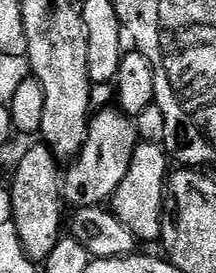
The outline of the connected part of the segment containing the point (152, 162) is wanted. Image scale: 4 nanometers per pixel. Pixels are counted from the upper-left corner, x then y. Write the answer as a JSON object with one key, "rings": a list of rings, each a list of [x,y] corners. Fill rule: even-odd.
{"rings":[[[140,142],[133,153],[133,161],[129,165],[129,173],[125,173],[125,181],[117,185],[115,194],[109,200],[110,210],[135,235],[136,240],[147,243],[163,238],[163,201],[167,193],[167,177],[169,174],[169,156],[159,143]]]}

